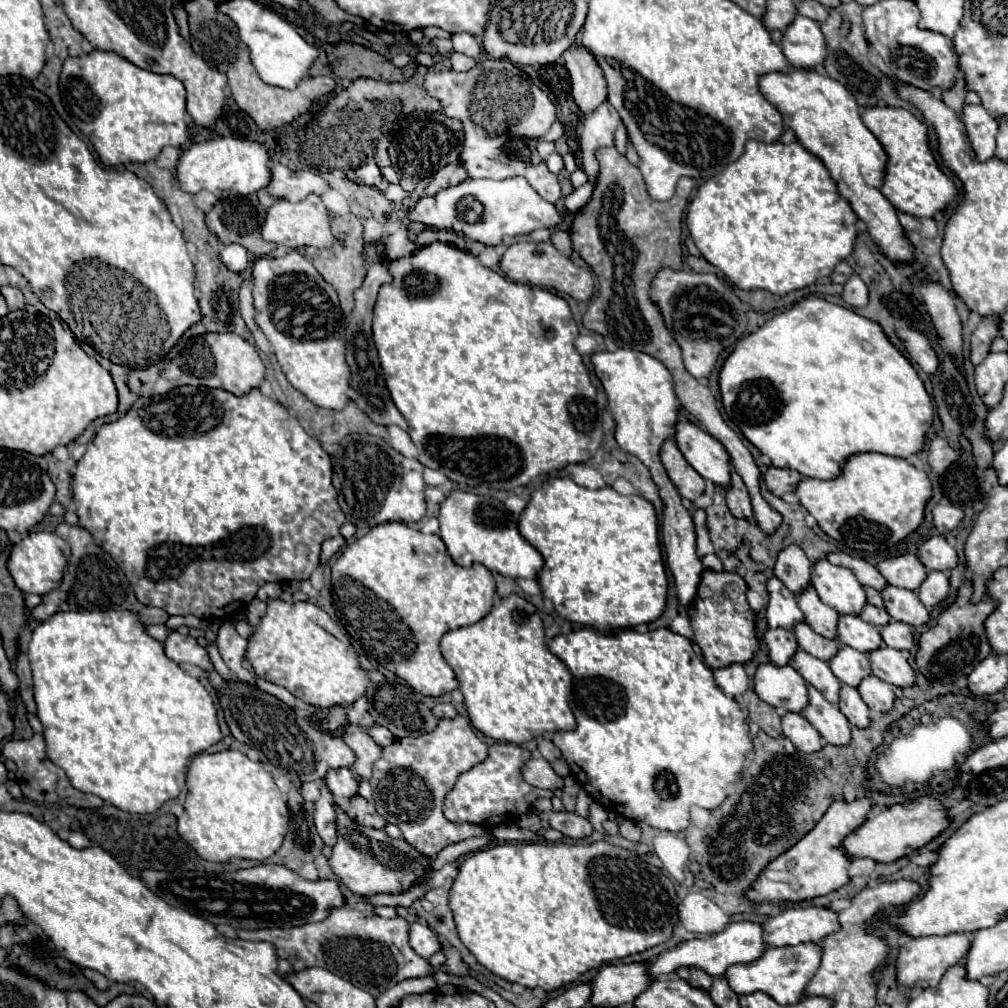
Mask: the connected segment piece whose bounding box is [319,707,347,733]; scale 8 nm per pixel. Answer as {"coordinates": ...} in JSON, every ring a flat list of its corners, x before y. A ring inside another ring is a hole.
{"coordinates":[[333,707,333,709,329,709,329,715,327,715,327,719,319,725,321,729,325,729,325,731,337,731,337,727,339,725,345,725,347,723,347,719,345,719,345,709,343,707]]}

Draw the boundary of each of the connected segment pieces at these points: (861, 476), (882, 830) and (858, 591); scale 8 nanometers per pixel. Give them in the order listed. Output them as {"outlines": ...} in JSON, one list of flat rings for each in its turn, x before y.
{"outlines":[[[855,453,841,465,839,477,831,481,805,477,799,481,795,495,829,537,843,541,851,549,879,551,893,547,919,527,925,503,931,497,931,481,925,471,915,469,901,457]],[[919,797,915,801,893,805,871,815,863,825,859,825,843,839,843,851,847,853,849,859,869,857,877,863,893,863,899,857,905,857,915,849,923,847,925,843,929,843,947,825,949,825,949,819,941,803,931,797]],[[819,559,811,571,811,585,819,599,841,615,859,615,865,605,865,591,849,569]]]}

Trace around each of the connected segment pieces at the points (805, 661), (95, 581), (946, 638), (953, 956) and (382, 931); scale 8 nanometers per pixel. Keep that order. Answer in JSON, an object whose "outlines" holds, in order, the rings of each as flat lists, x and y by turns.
{"outlines":[[[797,649,797,653,791,657,789,665,795,667,809,685,819,689,827,701,837,703,841,681,833,675,833,671,829,669,829,665,825,661,809,655,803,649]],[[61,523,57,527,57,533,71,547,71,561,69,561,67,573,65,573,59,589,47,593,43,597,43,601,35,609,31,609,31,617,35,621,47,621,51,615,55,615,59,611,111,611,111,609,131,611,131,613,139,615,139,619,145,625,159,625,159,623,167,621,169,615,163,609,141,605,135,599,135,593,133,593,127,577,123,575,123,571,117,567,117,563,111,559,109,553,105,553,103,549,99,549,95,545,95,541,93,541,89,531,85,531,79,525]],[[963,581,963,585,957,589,955,601,939,613,935,627,919,635,915,665,919,671,923,671,923,675,929,681,953,683,961,677,967,677,985,657,993,653,983,631,983,621,995,609,995,603,987,599,973,605,969,603,969,597,971,597,971,581]],[[953,933,953,935,945,935,945,937,917,937,917,939,909,939,899,949,899,955,895,959,897,985,909,987,909,989,935,987,939,983,939,979,943,977,943,973,947,971,947,967,957,965,959,961,963,961,963,957,967,955,969,945,971,945,971,935,967,935,967,933]],[[367,901,347,903,341,909,333,909,325,921,305,923,291,929,257,929,237,931,239,939,269,941,275,945,279,957,287,959,295,971,307,967,323,967,361,989,367,989,373,997,385,993,393,985,411,977,425,977,431,971,427,959,419,957,409,947,409,923,401,917,385,919,375,913,375,907]]]}

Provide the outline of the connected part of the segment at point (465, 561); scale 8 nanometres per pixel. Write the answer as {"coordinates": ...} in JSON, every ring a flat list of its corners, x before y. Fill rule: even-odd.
{"coordinates":[[451,491,447,495,447,499,439,505,439,537,443,539,447,553,451,555,451,559,461,565,461,567,471,567,473,563,483,563,489,571,497,571,505,577,537,577,537,571,543,567,543,557,541,553,529,545,517,531,517,519,503,507,501,501,493,499,493,497,481,497,481,495,473,495,473,493,463,493,463,491]]}

